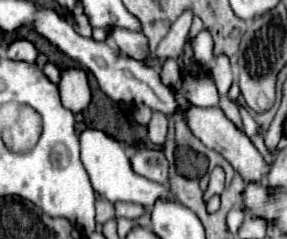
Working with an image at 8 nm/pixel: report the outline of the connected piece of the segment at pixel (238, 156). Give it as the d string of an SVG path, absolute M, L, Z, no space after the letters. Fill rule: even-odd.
M188 106L186 112L184 112L184 118L186 118L186 124L190 128L190 132L202 142L206 144L208 148L220 152L230 164L232 168L244 178L244 182L252 182L252 180L262 180L268 172L268 164L264 162L262 154L254 148L254 144L248 140L248 136L234 128L234 124L230 124L230 120L224 116L224 112L214 106L214 108L198 108L198 106Z

